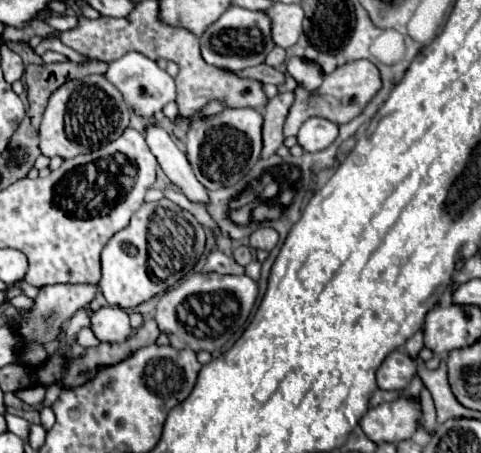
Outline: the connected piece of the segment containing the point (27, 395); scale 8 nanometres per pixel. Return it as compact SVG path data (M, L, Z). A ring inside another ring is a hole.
M32 387L32 389L24 389L24 391L18 391L16 393L24 403L32 405L32 407L38 407L42 401L44 401L44 395L46 395L46 389L44 387Z

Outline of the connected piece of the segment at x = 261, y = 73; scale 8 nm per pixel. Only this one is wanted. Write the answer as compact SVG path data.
M256 65L250 69L244 69L238 73L240 77L250 77L250 79L258 79L262 83L274 83L274 85L284 85L286 83L286 75L276 71L274 67L268 65Z

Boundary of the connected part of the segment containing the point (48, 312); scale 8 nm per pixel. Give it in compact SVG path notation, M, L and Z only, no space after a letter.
M48 285L42 287L38 297L34 299L34 309L14 319L18 323L18 331L26 339L26 349L20 357L24 365L40 365L58 349L58 335L66 319L70 319L80 307L88 305L98 293L98 285Z

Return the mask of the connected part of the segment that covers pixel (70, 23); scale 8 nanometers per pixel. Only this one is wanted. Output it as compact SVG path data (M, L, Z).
M46 15L46 17L42 17L42 21L48 23L56 31L68 31L68 29L76 27L76 23L78 23L78 19L74 15Z

